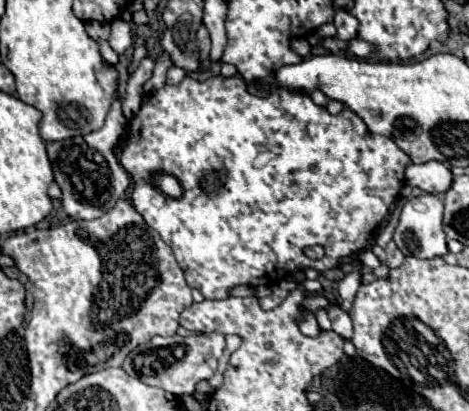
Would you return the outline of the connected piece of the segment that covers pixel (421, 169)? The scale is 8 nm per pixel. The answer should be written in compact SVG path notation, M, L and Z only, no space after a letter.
M427 161L427 163L411 163L405 169L407 185L419 187L423 191L433 193L445 193L451 185L451 171L439 163L439 161Z

